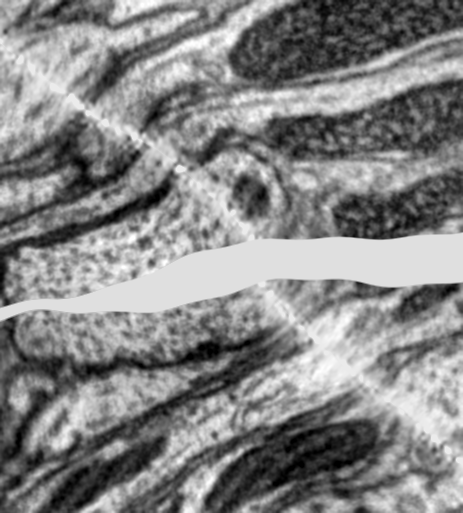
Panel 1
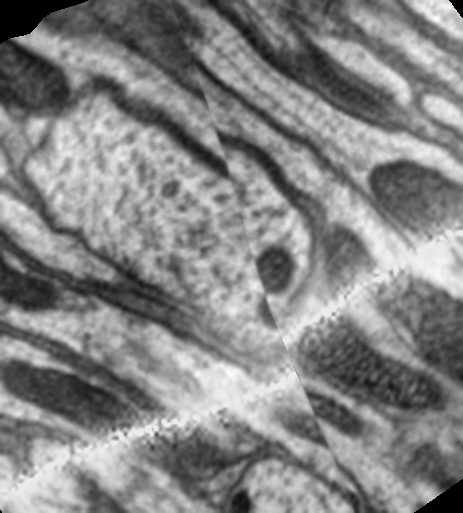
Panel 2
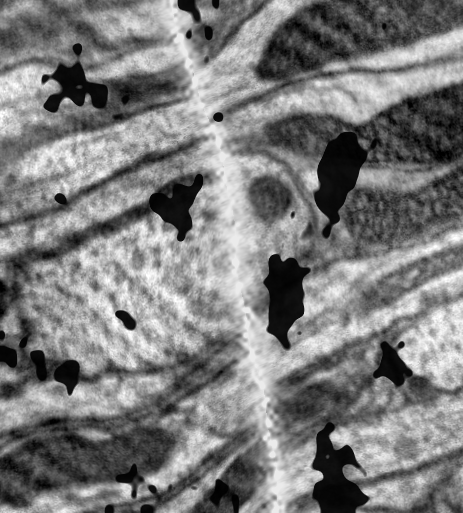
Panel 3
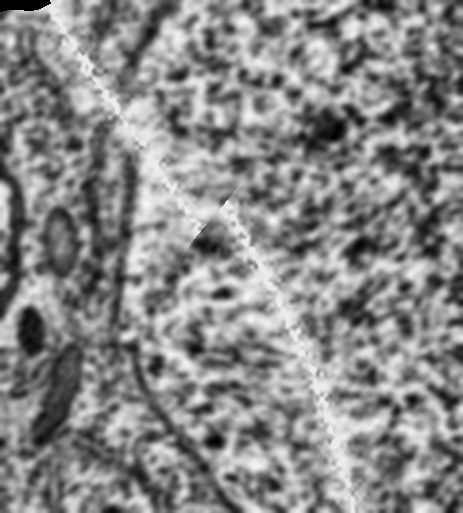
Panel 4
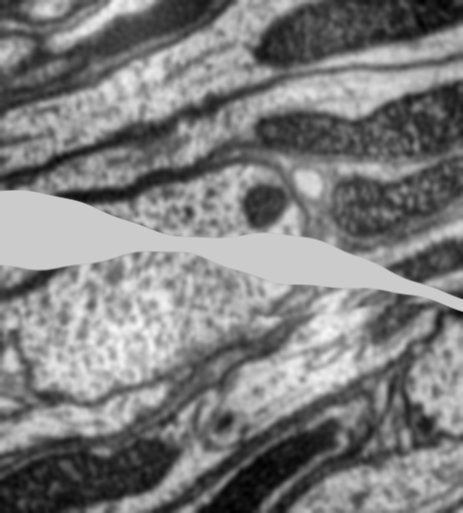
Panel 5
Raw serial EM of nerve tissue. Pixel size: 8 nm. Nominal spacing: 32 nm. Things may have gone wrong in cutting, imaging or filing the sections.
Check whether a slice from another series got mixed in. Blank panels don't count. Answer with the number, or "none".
4

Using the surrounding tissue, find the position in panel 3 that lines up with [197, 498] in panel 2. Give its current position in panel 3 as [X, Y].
[382, 420]

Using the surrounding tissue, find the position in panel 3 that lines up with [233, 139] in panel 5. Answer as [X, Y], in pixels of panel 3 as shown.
[237, 138]

